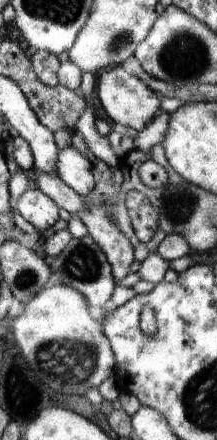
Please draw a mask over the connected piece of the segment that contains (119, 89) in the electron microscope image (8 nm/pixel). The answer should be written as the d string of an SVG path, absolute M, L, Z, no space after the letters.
M123 67L107 68L100 74L97 83L97 98L103 106L107 116L117 124L131 126L141 132L152 120L152 118L161 112L161 97L146 83L135 75L127 73Z

